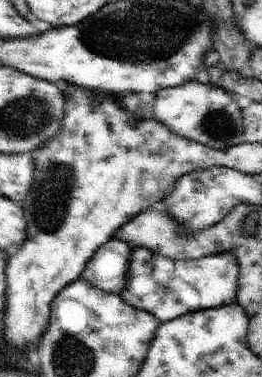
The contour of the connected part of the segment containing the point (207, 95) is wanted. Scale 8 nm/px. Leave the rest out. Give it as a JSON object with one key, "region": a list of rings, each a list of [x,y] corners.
{"region":[[[196,80],[160,89],[153,103],[153,117],[167,125],[167,129],[175,135],[213,149],[225,149],[243,142],[243,113],[237,102],[231,99],[230,93],[224,88],[212,87]]]}

